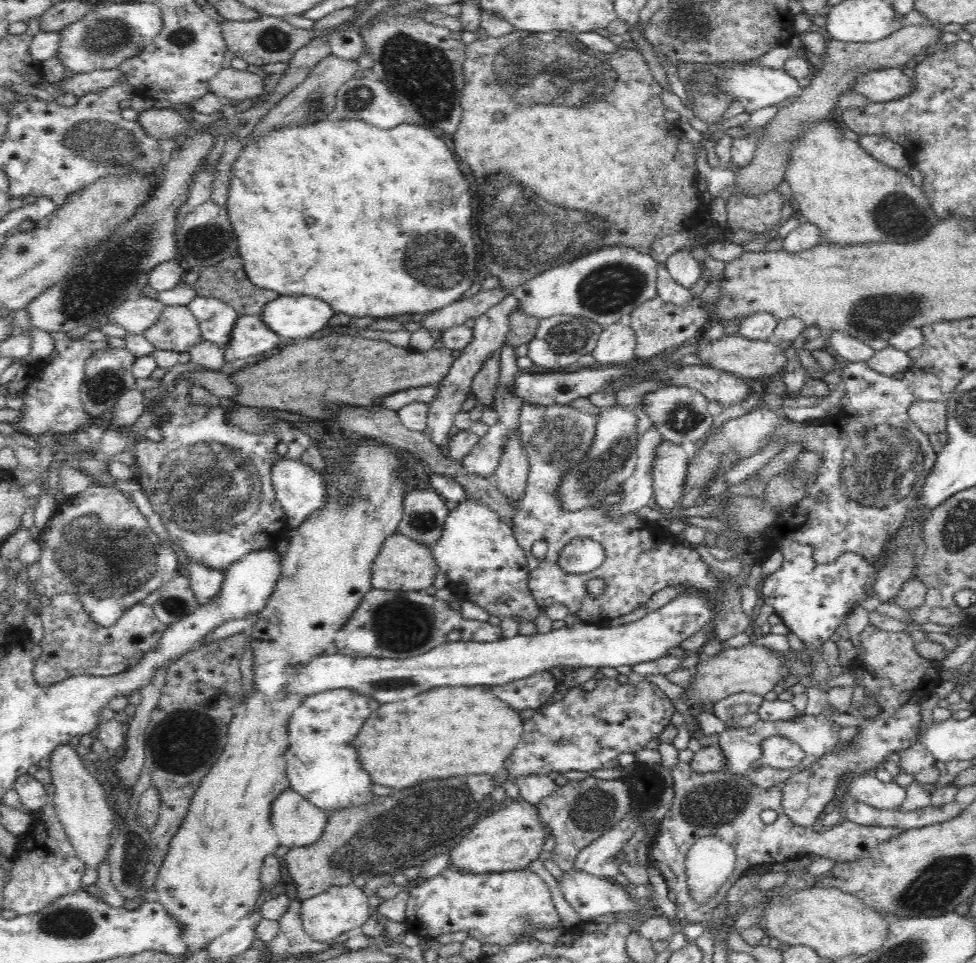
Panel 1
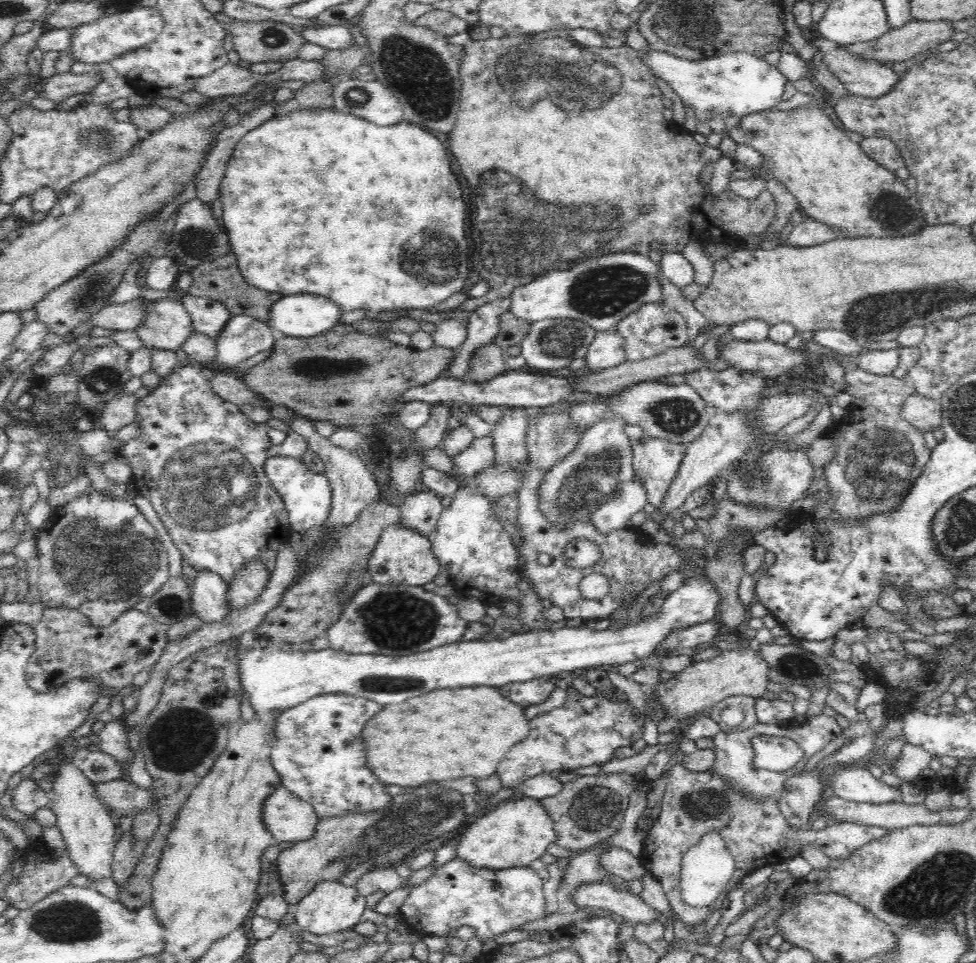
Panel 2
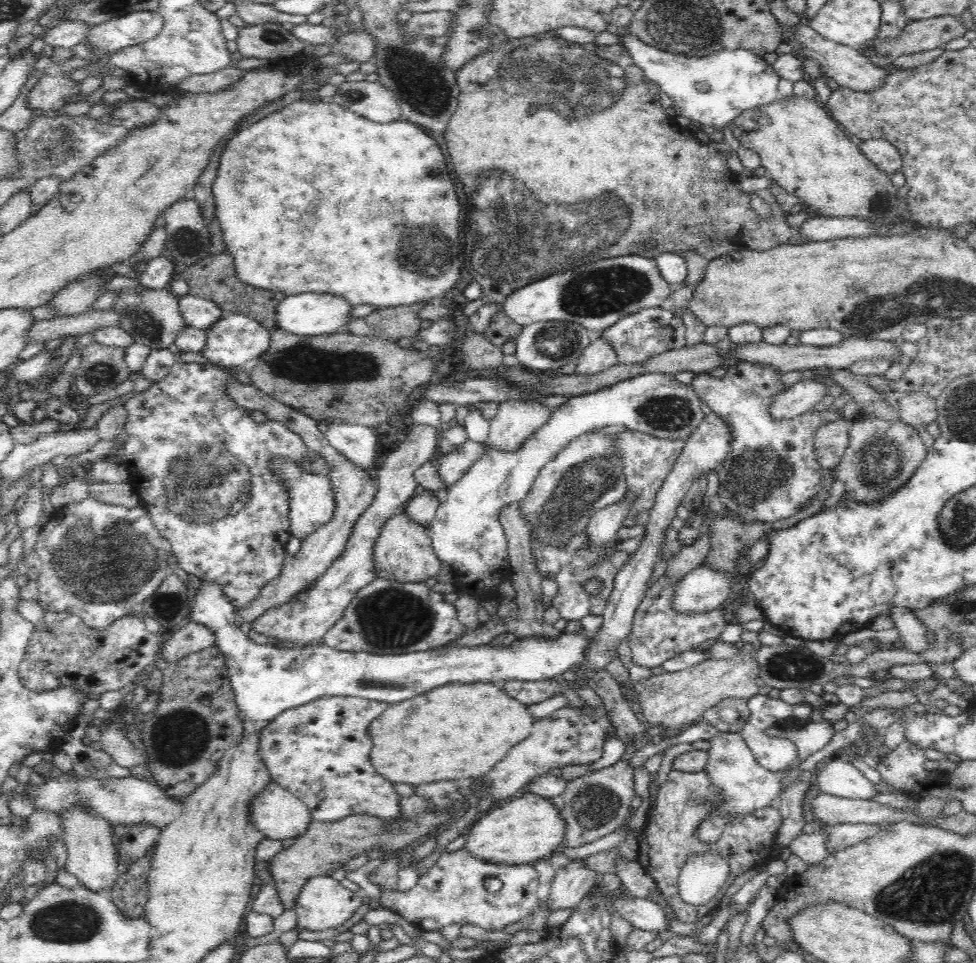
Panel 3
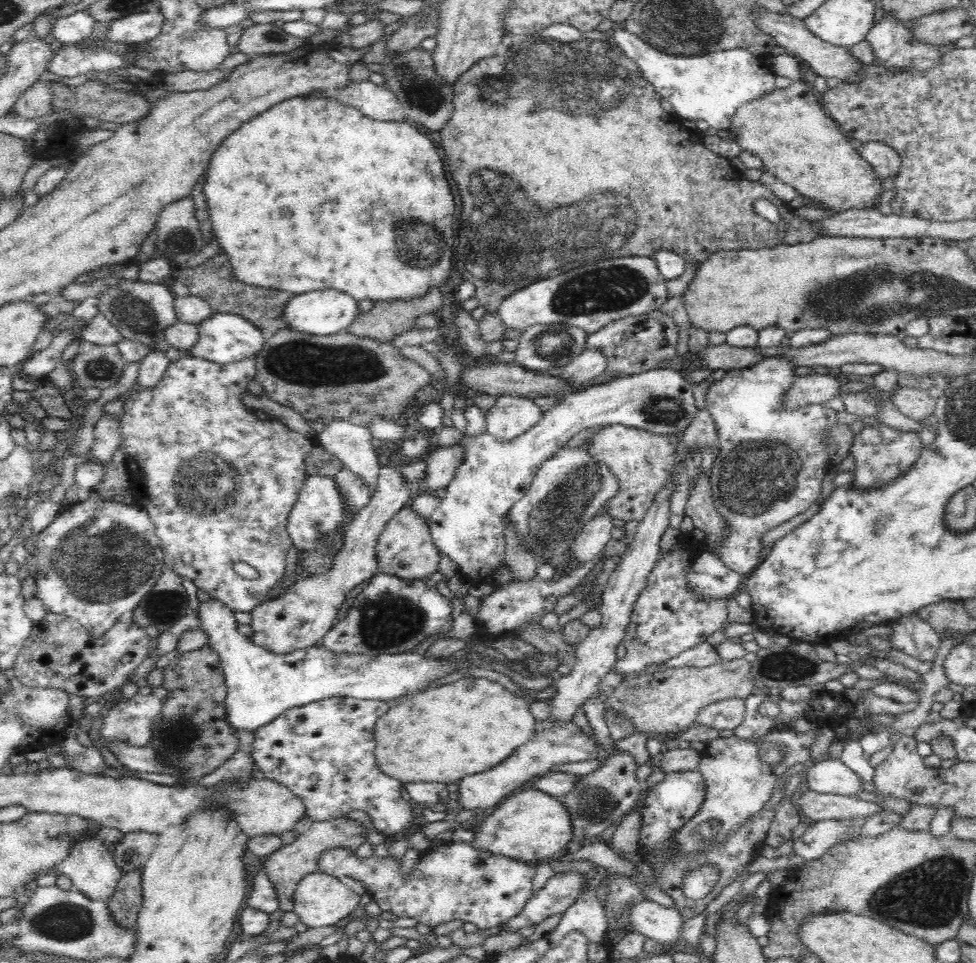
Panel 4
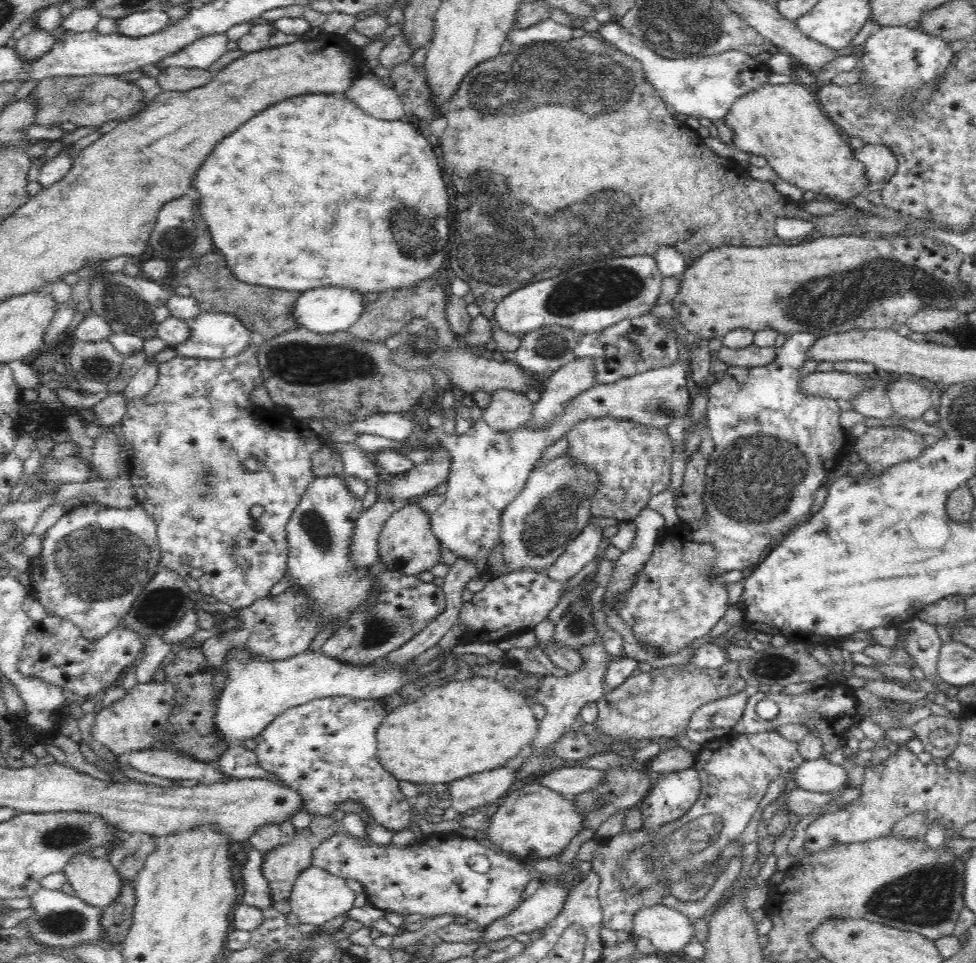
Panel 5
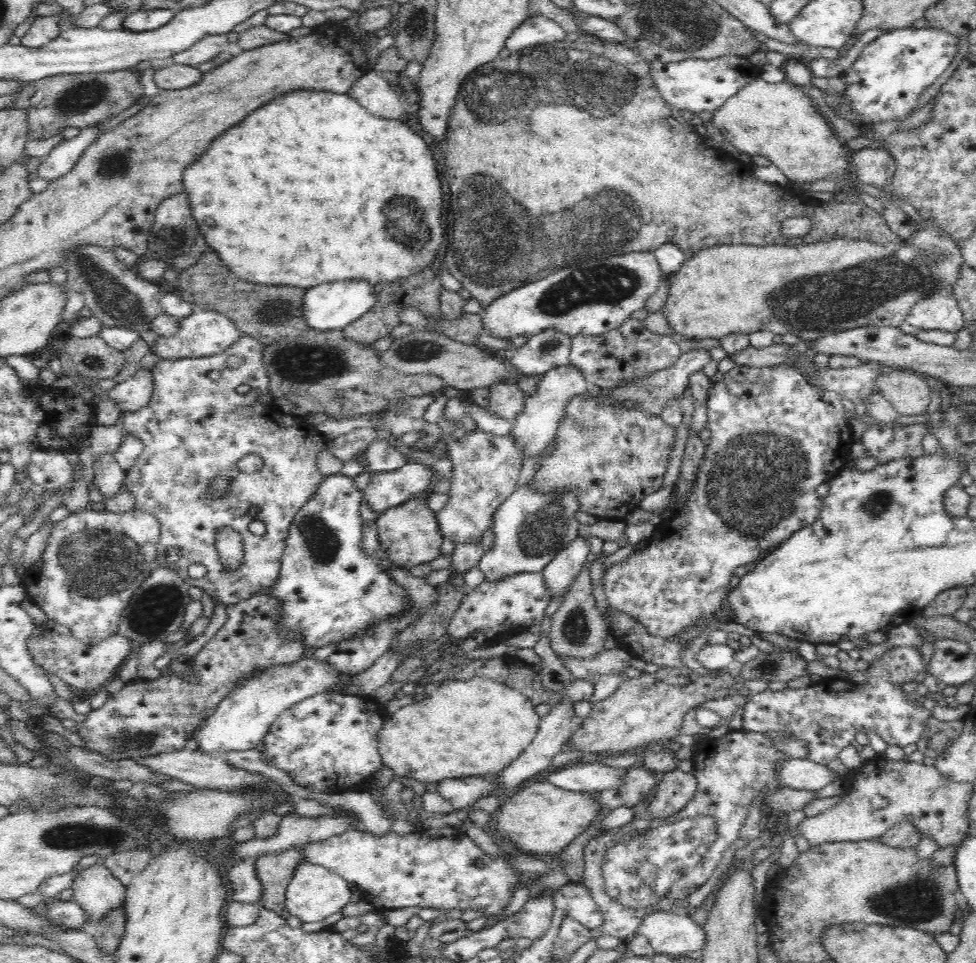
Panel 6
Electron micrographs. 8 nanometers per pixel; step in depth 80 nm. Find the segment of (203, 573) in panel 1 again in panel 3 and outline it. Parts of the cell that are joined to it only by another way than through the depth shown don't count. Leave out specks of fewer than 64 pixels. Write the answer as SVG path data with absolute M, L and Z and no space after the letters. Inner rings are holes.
M200 582L199 593L192 594L190 620L203 624L215 636L214 645L225 654L225 665L230 673L233 686L234 703L238 709L238 716L242 721L252 720L263 725L274 720L274 717L285 710L297 708L325 697L357 697L367 700L394 704L402 700L410 700L422 692L432 688L450 684L450 682L500 682L511 681L543 681L566 672L568 668L576 667L585 659L585 650L590 637L585 632L562 632L556 638L519 638L510 647L491 647L488 644L473 647L437 647L427 651L411 652L408 654L370 654L349 653L324 644L314 644L298 648L280 648L274 645L257 644L252 641L240 627L234 623L237 608L225 597L220 586L214 582Z

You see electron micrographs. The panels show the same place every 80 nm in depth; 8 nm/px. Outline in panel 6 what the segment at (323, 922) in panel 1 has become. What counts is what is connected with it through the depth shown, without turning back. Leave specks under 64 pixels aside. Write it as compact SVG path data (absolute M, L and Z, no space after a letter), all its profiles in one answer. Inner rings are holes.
M302 861L296 866L292 880L287 886L286 909L290 915L298 917L302 923L318 922L337 912L342 912L344 906L350 902L352 893L348 881L340 875L324 866Z

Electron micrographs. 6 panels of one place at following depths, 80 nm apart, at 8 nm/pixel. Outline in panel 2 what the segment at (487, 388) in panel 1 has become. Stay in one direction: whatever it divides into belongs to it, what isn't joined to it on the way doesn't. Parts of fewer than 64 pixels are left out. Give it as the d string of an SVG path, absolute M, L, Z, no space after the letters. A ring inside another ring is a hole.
M494 343L480 345L474 352L465 378L478 385L506 372L504 349Z

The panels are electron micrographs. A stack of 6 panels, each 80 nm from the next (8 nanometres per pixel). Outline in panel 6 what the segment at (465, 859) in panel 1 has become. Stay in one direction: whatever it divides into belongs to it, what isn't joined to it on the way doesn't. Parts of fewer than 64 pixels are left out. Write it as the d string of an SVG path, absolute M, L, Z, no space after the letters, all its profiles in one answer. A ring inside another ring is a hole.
M550 781L536 782L510 797L493 816L492 827L508 838L513 848L530 854L559 854L576 836L590 827L600 812L592 793L564 790Z

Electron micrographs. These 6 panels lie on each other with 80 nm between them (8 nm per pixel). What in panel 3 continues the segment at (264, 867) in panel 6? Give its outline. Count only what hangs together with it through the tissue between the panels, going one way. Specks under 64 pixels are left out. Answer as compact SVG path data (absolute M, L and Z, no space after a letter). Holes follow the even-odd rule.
M468 780L430 782L430 784L420 784L420 798L415 793L410 797L400 798L400 816L394 820L382 820L369 814L358 814L335 821L312 822L308 830L296 838L294 844L286 849L282 848L270 859L269 874L275 880L282 909L293 909L308 879L313 876L328 875L330 871L337 870L342 863L349 862L351 858L356 858L362 853L369 854L376 845L380 846L383 856L387 857L410 844L420 843L430 833L434 833L434 838L437 838L438 829L442 832L447 826L454 826L455 819L461 811L470 812L470 795Z

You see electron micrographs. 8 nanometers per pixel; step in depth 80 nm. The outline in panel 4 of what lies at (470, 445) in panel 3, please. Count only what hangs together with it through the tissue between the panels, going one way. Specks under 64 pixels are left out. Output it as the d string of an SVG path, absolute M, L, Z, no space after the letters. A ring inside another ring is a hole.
M457 445L435 446L424 462L426 462L426 476L422 478L420 484L415 484L414 495L419 490L434 493L437 489L446 489L454 480L458 466L464 462L464 449Z

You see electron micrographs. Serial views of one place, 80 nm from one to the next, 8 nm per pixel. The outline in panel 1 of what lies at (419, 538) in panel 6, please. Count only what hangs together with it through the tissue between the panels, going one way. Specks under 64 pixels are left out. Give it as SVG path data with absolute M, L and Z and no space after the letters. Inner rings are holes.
M396 532L385 538L383 548L380 550L373 567L371 585L376 589L394 590L422 590L434 584L434 578L439 572L436 560L429 545L418 542L408 536Z

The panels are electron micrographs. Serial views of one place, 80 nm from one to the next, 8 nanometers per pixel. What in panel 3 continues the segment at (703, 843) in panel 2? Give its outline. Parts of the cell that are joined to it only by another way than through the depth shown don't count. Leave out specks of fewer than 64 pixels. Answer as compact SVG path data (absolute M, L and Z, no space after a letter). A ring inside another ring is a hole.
M739 732L719 733L716 738L712 738L709 742L711 748L707 751L709 757L704 765L703 771L711 778L712 784L717 790L723 794L723 803L707 819L704 819L695 830L697 839L705 843L713 843L720 840L724 828L726 828L728 822L730 822L730 818L734 818L734 816L738 816L738 814L748 814L748 812L773 804L778 799L782 778L786 776L787 771L790 771L790 768L788 768L786 771L775 773L760 766L755 754L750 750L747 742ZM696 854L688 863L682 866L679 874L679 894L682 900L692 906L708 904L710 899L719 897L725 887L730 872L729 864L717 857L708 857L706 854Z

